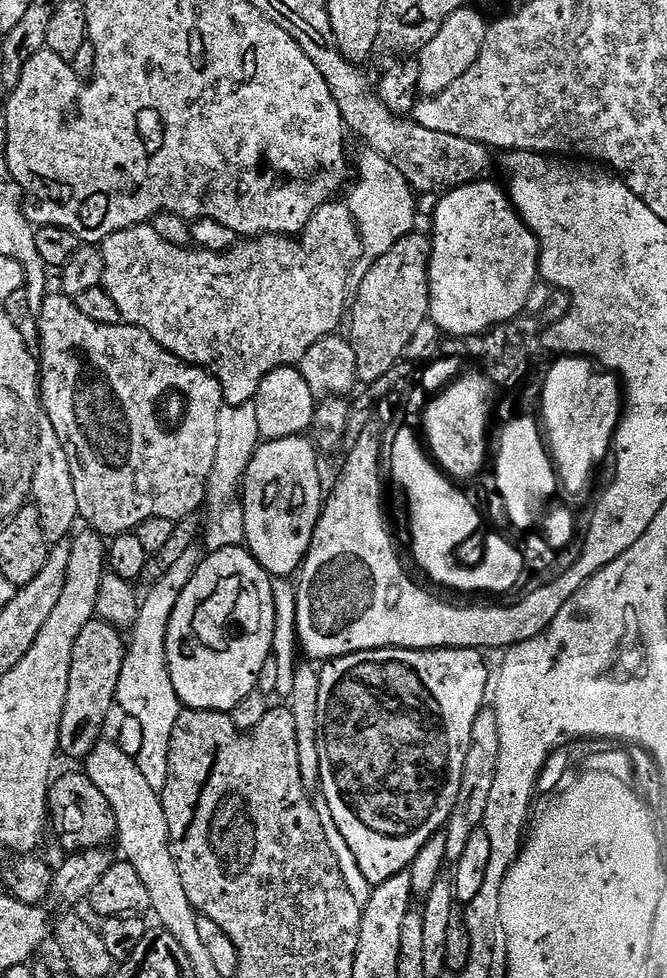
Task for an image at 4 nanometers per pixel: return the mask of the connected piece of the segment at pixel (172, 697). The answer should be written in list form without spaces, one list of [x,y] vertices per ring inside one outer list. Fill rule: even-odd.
[[[193,546],[162,574],[162,578],[151,585],[148,597],[143,597],[140,606],[140,617],[136,619],[135,628],[130,632],[130,643],[126,648],[122,674],[118,678],[118,690],[115,703],[120,712],[138,718],[142,722],[143,752],[134,759],[142,770],[146,782],[156,792],[161,793],[166,786],[168,773],[168,747],[170,738],[174,734],[174,722],[178,722],[182,705],[178,694],[174,690],[174,682],[170,678],[168,658],[166,656],[166,634],[170,626],[170,618],[174,614],[174,606],[186,590],[190,578],[198,570],[202,552],[199,547]],[[200,551],[200,552],[199,552]],[[132,636],[132,640],[131,640]]]

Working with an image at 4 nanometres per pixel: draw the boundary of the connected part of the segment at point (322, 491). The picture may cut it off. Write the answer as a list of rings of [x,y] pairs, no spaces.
[[[307,435],[291,436],[281,440],[264,440],[257,448],[254,458],[244,475],[242,485],[242,503],[246,547],[252,557],[273,578],[288,578],[288,575],[299,573],[304,559],[308,557],[310,542],[314,538],[314,530],[318,526],[320,509],[326,499],[326,488],[320,485],[320,464],[315,444]]]

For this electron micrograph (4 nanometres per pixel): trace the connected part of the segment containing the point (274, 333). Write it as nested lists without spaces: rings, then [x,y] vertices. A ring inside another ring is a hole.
[[[326,202],[310,218],[310,222],[298,238],[291,236],[269,236],[267,234],[255,238],[245,239],[243,242],[237,242],[233,248],[226,249],[225,252],[207,252],[204,248],[189,246],[179,248],[166,242],[147,223],[134,225],[132,228],[118,230],[117,233],[110,234],[100,248],[100,253],[104,259],[104,282],[103,287],[107,288],[108,293],[114,302],[118,305],[120,319],[125,324],[132,324],[135,328],[146,330],[154,342],[161,344],[170,354],[174,354],[180,360],[185,360],[187,364],[194,364],[198,368],[204,369],[210,375],[215,376],[220,384],[220,389],[224,391],[224,399],[228,404],[246,404],[255,401],[258,386],[276,368],[295,365],[322,338],[333,335],[336,328],[346,316],[346,305],[350,300],[350,288],[348,292],[348,275],[352,272],[352,263],[356,260],[356,255],[361,255],[360,231],[356,225],[356,219],[352,213],[351,207],[347,203],[332,204]]]

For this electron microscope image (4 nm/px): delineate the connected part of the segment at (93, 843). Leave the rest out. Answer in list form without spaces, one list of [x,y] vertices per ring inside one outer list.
[[[87,771],[64,772],[55,777],[48,786],[48,814],[50,832],[60,839],[65,853],[71,854],[77,849],[95,848],[104,846],[109,839],[115,837],[117,819],[114,810],[106,802],[106,794],[90,782]]]

